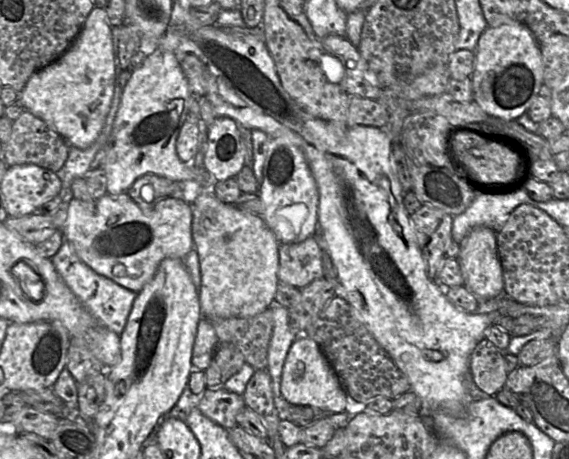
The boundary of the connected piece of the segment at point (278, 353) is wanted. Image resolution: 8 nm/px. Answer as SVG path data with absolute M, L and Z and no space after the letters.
M276 303L272 304L273 331L268 347L267 370L272 380L272 392L276 406L281 411L286 404L281 394L281 376L286 356L299 334L289 323L289 309Z

